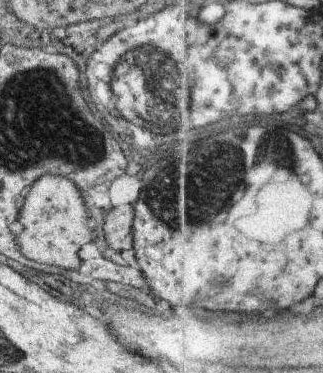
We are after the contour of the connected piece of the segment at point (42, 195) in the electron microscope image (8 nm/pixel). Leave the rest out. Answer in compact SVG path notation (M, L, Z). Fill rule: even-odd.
M54 174L42 176L28 188L25 203L18 214L18 221L23 226L17 237L22 254L36 262L76 270L80 266L78 250L94 240L94 232L87 225L88 218L83 194L75 182Z

